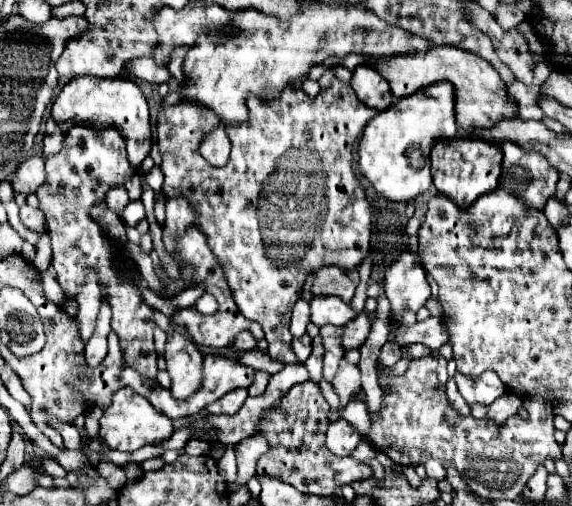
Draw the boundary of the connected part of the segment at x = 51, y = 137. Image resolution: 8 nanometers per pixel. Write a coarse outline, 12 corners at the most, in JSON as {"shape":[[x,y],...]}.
{"shape":[[53,119],[45,123],[43,155],[61,151],[63,131]]}

